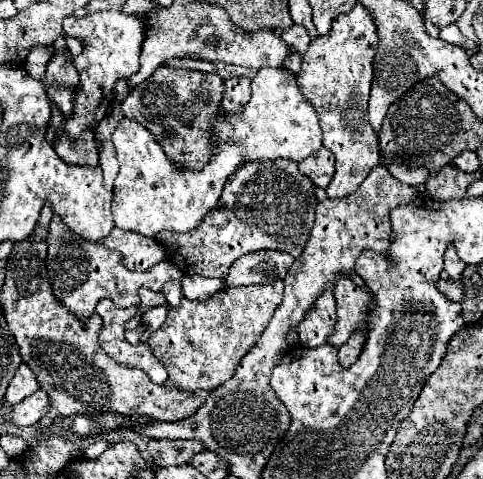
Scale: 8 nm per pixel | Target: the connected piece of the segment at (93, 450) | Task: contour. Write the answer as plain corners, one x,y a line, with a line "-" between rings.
104,440
95,441
94,444
88,446
84,455
87,459
95,459
99,455
101,455
109,446
109,443

